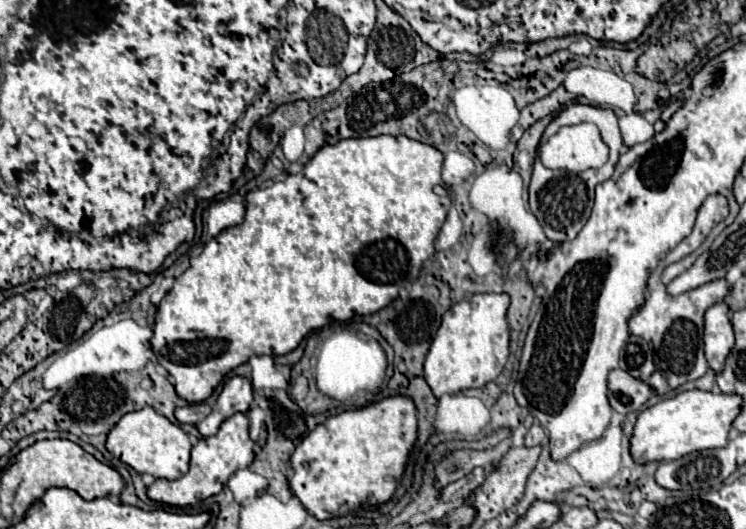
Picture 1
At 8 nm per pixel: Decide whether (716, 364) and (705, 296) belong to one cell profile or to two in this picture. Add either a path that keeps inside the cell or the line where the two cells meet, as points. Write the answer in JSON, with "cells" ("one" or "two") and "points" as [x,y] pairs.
{"cells":"two","points":[[711,368],[707,364],[705,349],[703,346],[704,315],[705,312],[712,305],[715,305],[717,302],[724,300]]}

